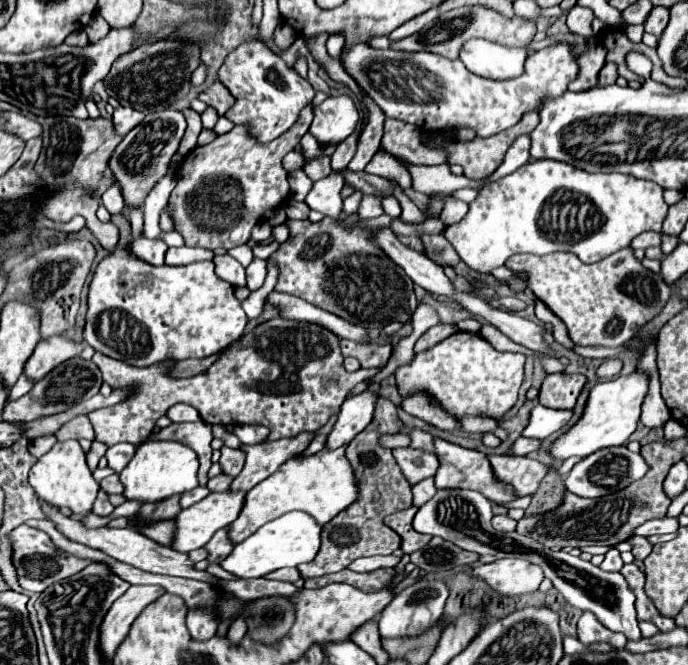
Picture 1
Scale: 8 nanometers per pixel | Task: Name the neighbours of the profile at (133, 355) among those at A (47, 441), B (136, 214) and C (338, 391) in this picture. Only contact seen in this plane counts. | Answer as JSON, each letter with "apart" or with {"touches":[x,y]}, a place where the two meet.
{"A":"apart","B":{"touches":[130,227]},"C":{"touches":[131,365]}}

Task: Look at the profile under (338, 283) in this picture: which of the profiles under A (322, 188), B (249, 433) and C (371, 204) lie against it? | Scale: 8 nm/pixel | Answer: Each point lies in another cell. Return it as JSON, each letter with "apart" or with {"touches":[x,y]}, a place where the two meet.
{"A":{"touches":[331,218]},"B":"apart","C":{"touches":[372,218]}}

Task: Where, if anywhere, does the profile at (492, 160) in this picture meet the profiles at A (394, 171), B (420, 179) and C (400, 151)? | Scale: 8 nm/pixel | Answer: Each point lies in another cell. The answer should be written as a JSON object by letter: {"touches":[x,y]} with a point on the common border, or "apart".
{"A":"apart","B":{"touches":[472,178]},"C":{"touches":[445,152]}}

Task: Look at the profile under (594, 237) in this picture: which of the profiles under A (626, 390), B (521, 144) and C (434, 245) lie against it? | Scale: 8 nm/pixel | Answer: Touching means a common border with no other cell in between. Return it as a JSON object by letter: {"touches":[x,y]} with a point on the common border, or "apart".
{"A":"apart","B":{"touches":[508,174]},"C":{"touches":[451,245]}}

